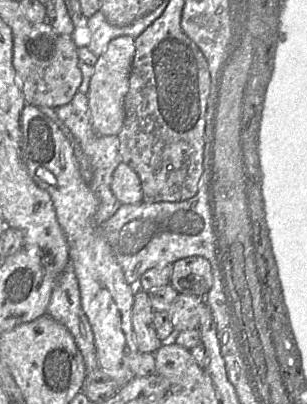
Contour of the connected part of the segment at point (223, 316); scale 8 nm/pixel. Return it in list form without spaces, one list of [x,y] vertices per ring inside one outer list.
[[[199,180],[194,197],[180,202],[121,204],[118,210],[99,225],[99,231],[108,242],[128,284],[140,280],[149,269],[173,264],[179,259],[202,256],[211,266],[213,283],[205,295],[219,330],[229,326],[225,297],[221,289],[221,276],[214,256],[214,237],[208,211],[209,180]]]

